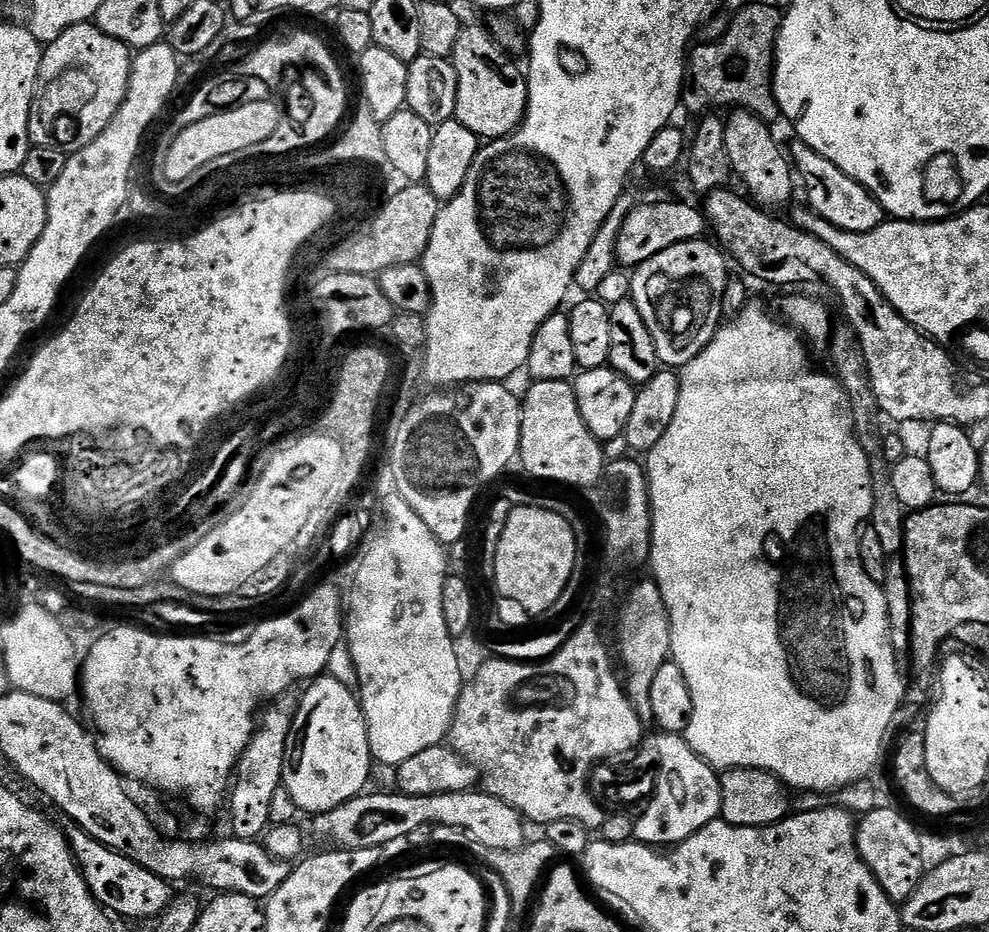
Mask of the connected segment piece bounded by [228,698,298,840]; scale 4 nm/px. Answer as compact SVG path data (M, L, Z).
M280 698L266 712L263 720L252 735L252 740L240 757L236 777L230 792L230 820L233 837L238 840L259 839L269 827L271 799L274 792L280 788L284 777L285 748L292 729L293 718L296 717L298 702Z

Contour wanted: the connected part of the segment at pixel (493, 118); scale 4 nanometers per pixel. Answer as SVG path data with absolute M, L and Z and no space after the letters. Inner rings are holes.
M472 24L461 27L450 57L458 78L455 119L485 141L510 136L524 121L528 110L528 81L525 73L505 52L487 27Z

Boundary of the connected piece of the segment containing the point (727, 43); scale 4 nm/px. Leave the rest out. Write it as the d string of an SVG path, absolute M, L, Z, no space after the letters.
M748 4L733 18L724 36L709 44L697 43L686 60L690 88L692 84L692 97L686 100L688 112L704 114L709 110L720 110L716 108L728 108L754 112L765 122L779 121L782 113L772 89L772 74L776 37L780 35L781 27L781 9L772 4Z

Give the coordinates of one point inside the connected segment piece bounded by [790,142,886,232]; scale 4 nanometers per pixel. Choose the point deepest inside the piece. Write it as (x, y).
(844, 203)

